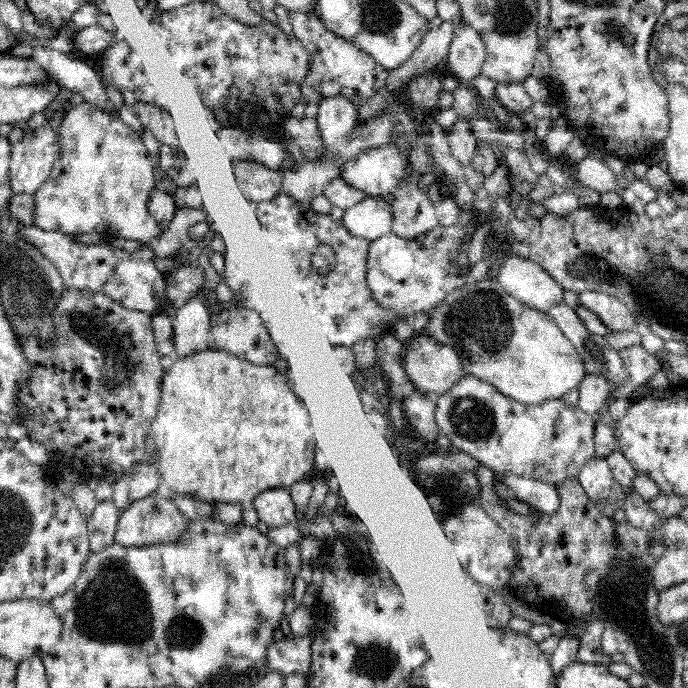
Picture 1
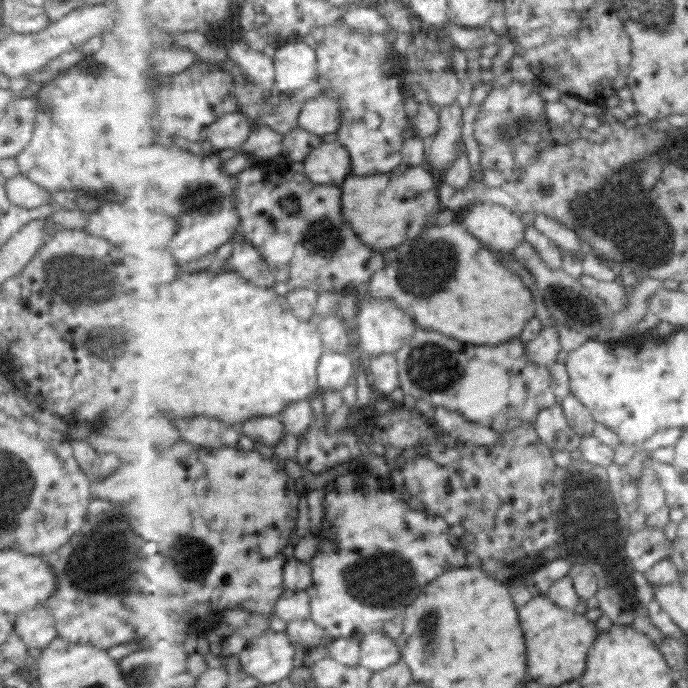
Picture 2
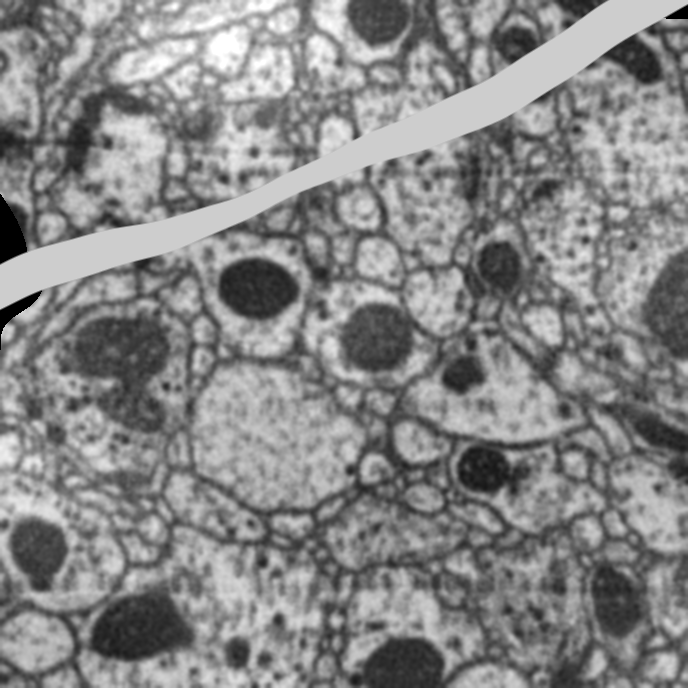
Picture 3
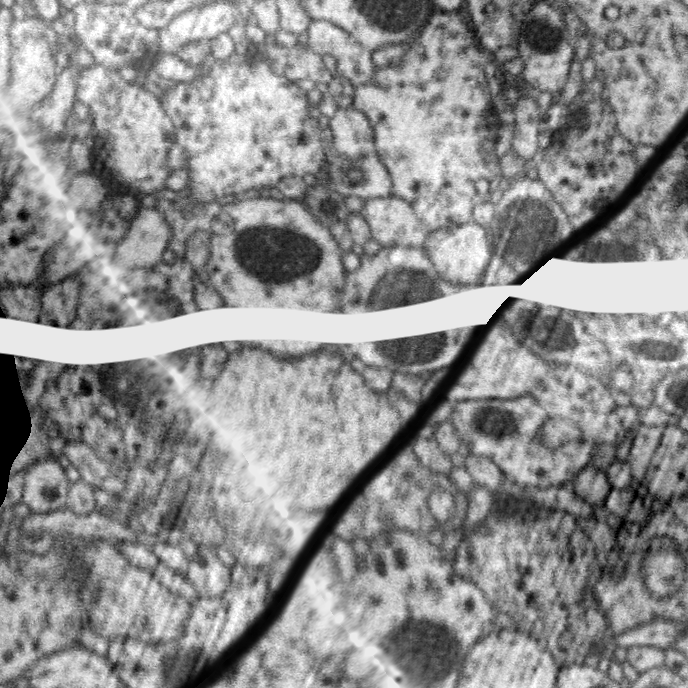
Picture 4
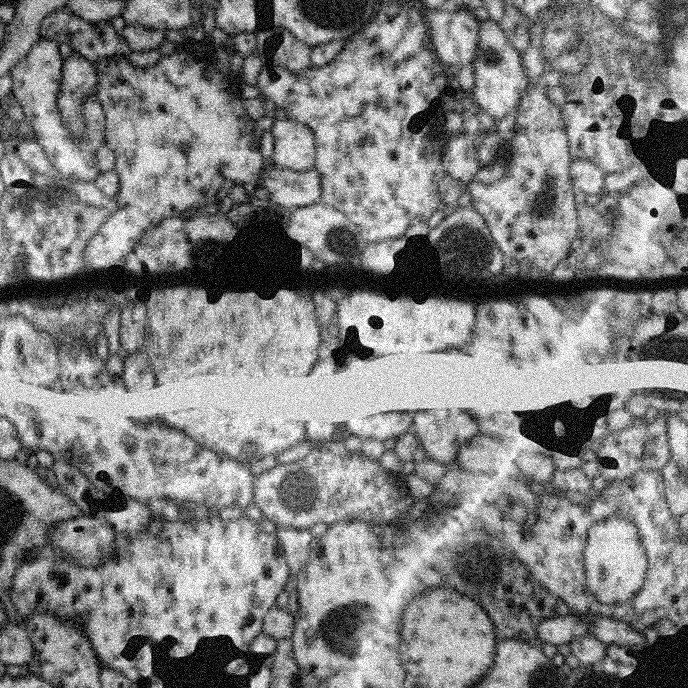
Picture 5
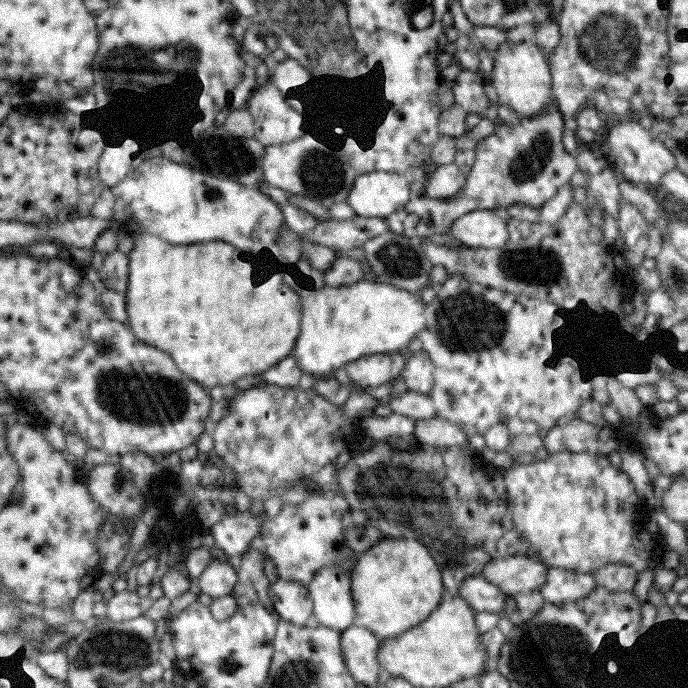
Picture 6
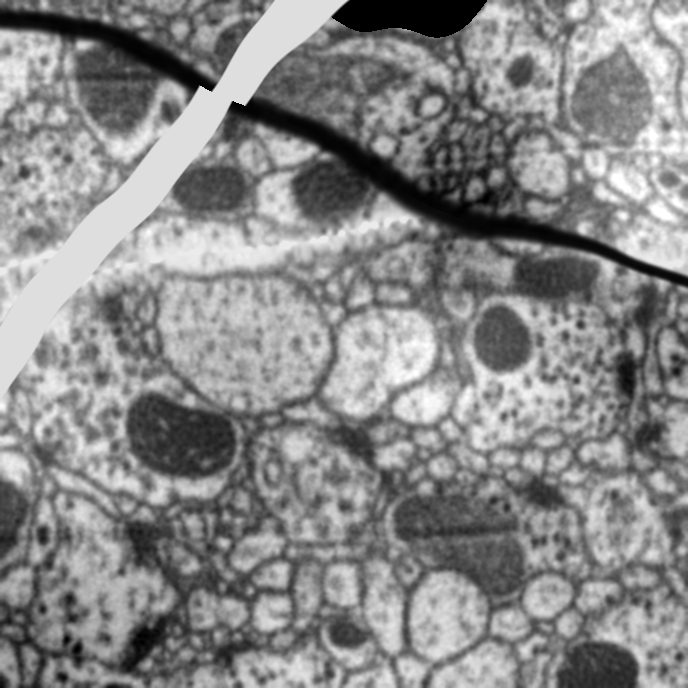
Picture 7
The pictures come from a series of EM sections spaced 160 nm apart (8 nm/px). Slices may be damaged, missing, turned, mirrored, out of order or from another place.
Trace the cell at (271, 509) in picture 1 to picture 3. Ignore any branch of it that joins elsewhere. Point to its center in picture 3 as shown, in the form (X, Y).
(297, 525)

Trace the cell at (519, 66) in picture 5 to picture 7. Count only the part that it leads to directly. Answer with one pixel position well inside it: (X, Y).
(536, 162)

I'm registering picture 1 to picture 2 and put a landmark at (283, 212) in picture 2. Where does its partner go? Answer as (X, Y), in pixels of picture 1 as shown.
(316, 263)

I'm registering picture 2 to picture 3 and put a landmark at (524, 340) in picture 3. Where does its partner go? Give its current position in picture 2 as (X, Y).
(473, 235)

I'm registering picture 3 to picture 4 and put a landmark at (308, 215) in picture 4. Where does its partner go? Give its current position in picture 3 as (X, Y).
(291, 245)

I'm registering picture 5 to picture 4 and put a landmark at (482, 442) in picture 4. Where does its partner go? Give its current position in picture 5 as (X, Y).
(437, 453)

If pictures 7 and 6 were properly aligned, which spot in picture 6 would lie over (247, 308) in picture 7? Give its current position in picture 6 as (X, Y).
(215, 266)

